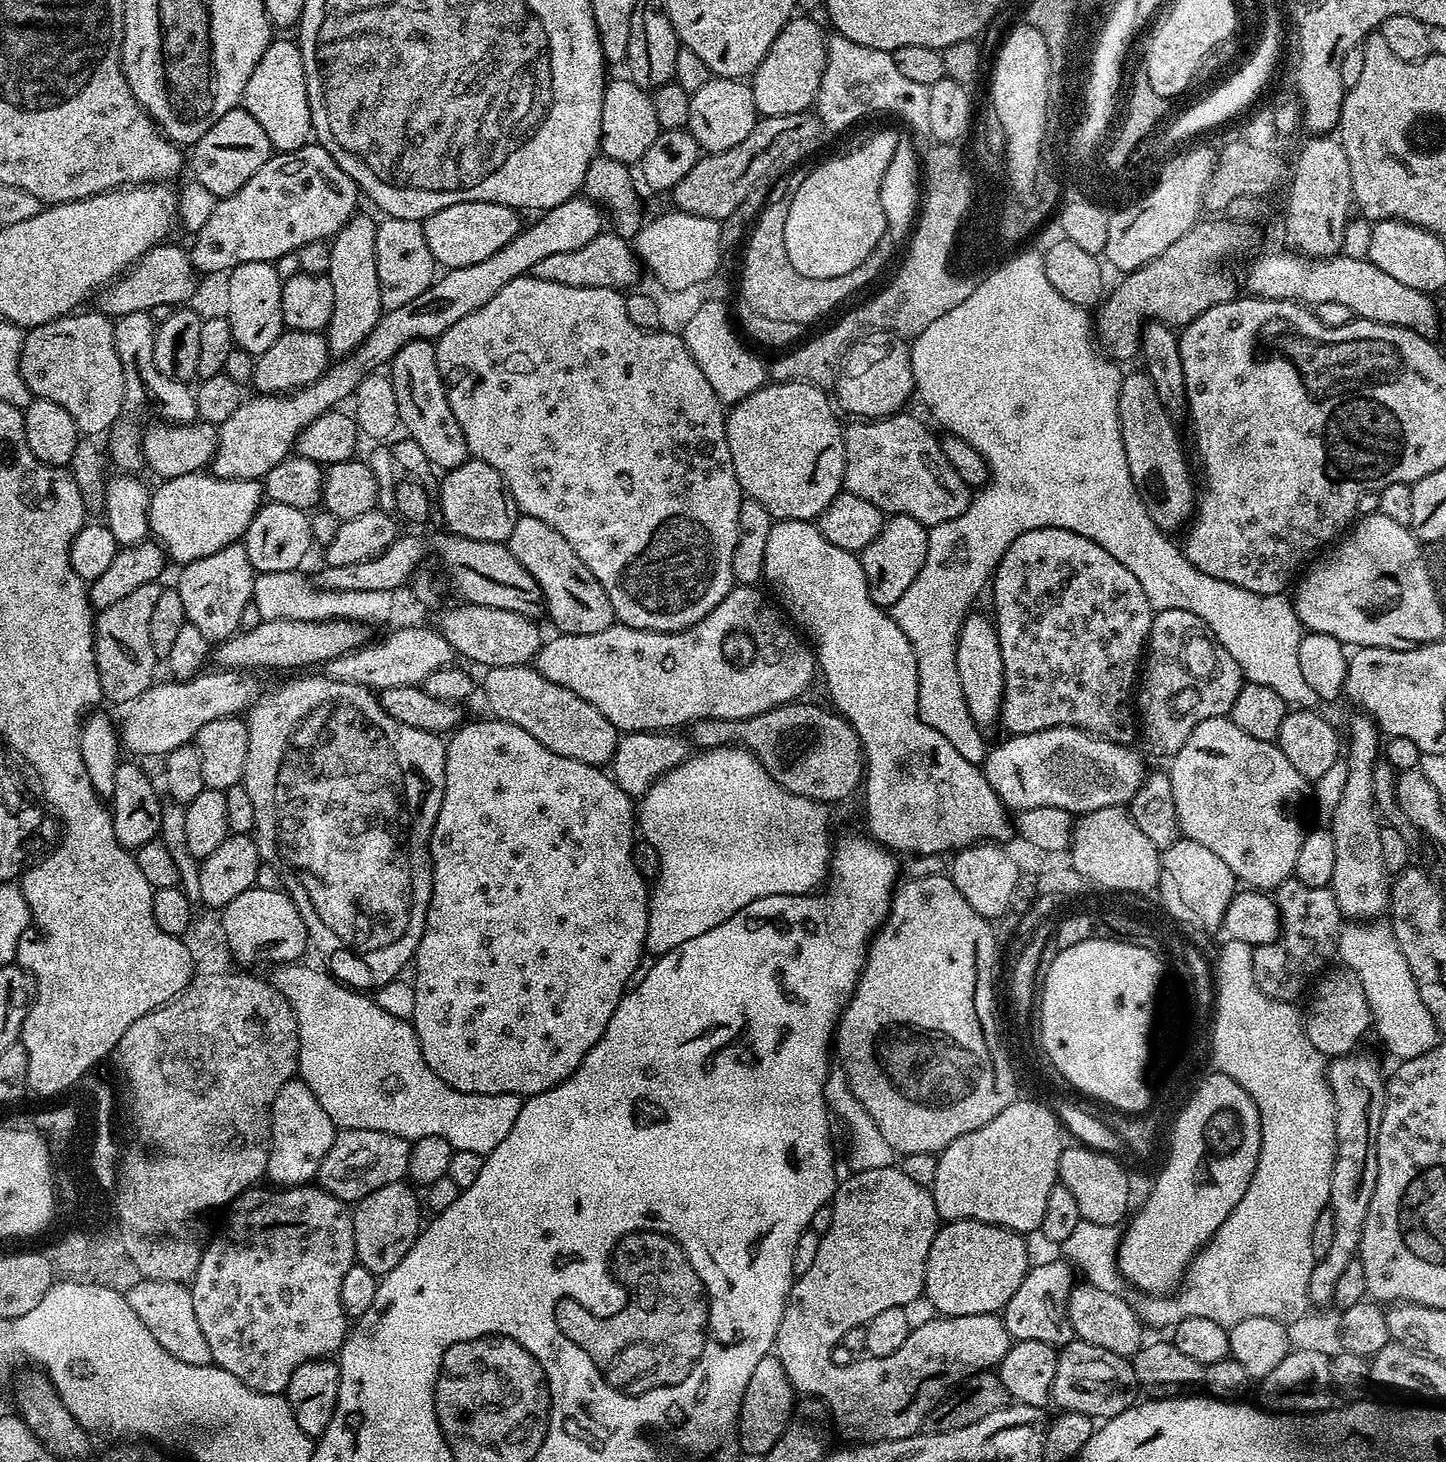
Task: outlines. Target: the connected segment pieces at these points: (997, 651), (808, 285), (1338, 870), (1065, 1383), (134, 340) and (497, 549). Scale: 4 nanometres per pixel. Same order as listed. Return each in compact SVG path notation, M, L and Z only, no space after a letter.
M977 610L969 611L960 624L960 636L956 639L956 661L958 662L958 682L962 682L962 690L966 698L966 706L970 710L970 718L981 726L996 724L1000 718L1000 707L1004 697L1004 667L1002 666L1002 650L998 642L995 623L988 620Z
M787 195L780 196L777 200L769 199L751 225L747 233L748 241L744 244L744 265L740 268L740 296L750 310L757 311L763 317L811 326L827 312L834 311L843 300L848 300L855 292L862 291L887 266L894 244L888 238L880 240L878 246L874 246L874 250L866 254L865 260L859 266L854 266L854 270L850 270L850 274L842 274L838 278L808 279L798 274L794 266L790 266L786 254L784 227L788 201Z
M1356 714L1350 724L1350 734L1348 740L1346 738L1344 754L1347 780L1330 818L1334 834L1334 878L1330 887L1340 907L1341 917L1352 922L1368 922L1371 916L1387 909L1390 899L1390 876L1384 871L1382 862L1382 820L1373 802L1373 766L1380 758L1382 734L1366 714Z
M1073 1339L1058 1352L1058 1370L1054 1374L1051 1403L1065 1412L1077 1412L1093 1418L1107 1418L1122 1414L1130 1405L1137 1403L1138 1385L1131 1359L1110 1354L1102 1346L1090 1346Z
M135 312L119 317L114 324L114 346L118 350L118 358L122 362L127 383L140 383L144 396L153 400L160 407L165 421L172 424L187 424L197 419L195 391L183 380L171 380L154 366L154 338L156 337L156 323L149 313Z
M443 535L433 542L432 548L436 551L449 582L456 587L461 601L510 610L529 618L539 617L539 612L541 615L544 596L540 593L538 582L534 582L534 578L520 565L518 558L514 558L507 543L478 542L474 538Z

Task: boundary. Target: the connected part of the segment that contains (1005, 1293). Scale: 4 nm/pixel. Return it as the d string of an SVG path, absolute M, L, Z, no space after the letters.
M954 1220L937 1228L926 1258L923 1295L941 1317L1003 1313L1030 1267L1028 1244L1019 1232L981 1220Z

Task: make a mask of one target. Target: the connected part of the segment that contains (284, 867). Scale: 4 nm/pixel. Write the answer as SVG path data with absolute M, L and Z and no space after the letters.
M300 674L297 680L288 680L273 692L259 697L246 713L248 745L243 786L254 801L256 830L254 839L263 863L274 866L281 876L283 891L288 893L294 906L306 922L308 939L313 949L324 955L327 971L341 984L353 990L375 990L386 982L397 979L404 967L413 963L418 942L426 926L426 914L432 893L432 855L430 838L438 810L442 806L442 794L446 790L446 744L437 733L414 730L414 726L402 726L380 704L380 697L373 689L363 688L354 682L329 680L327 675Z

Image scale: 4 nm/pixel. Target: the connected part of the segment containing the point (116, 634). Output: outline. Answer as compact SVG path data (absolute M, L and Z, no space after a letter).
M159 583L138 586L95 617L96 665L105 701L113 700L119 706L127 706L154 683L152 675L156 672L158 657L154 654L154 646L150 646L150 614L160 590Z

